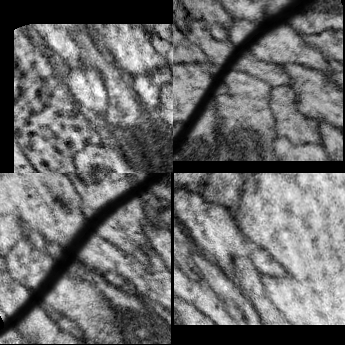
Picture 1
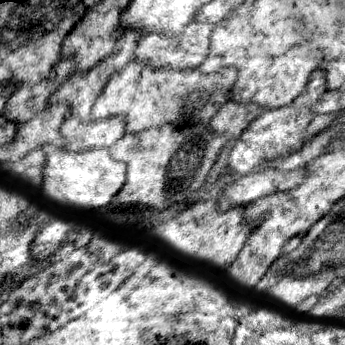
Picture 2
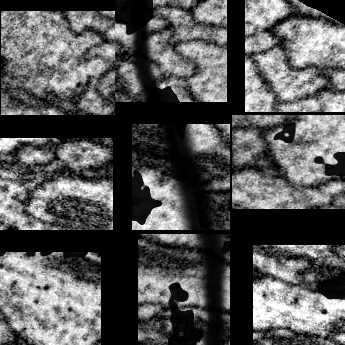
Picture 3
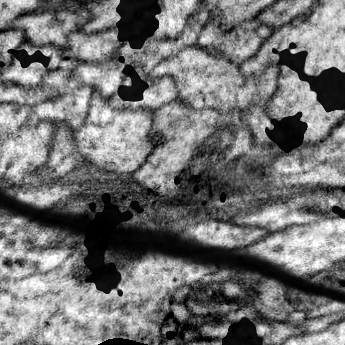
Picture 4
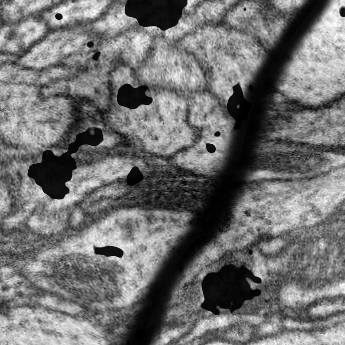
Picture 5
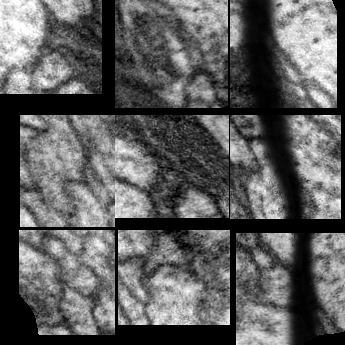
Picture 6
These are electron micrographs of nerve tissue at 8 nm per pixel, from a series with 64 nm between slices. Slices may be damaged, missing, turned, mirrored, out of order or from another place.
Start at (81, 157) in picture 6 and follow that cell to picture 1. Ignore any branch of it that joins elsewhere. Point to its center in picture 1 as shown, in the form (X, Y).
(247, 131)

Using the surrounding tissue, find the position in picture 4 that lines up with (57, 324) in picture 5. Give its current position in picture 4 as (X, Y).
(33, 284)

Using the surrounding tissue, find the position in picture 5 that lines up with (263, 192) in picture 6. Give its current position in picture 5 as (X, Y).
(136, 230)

